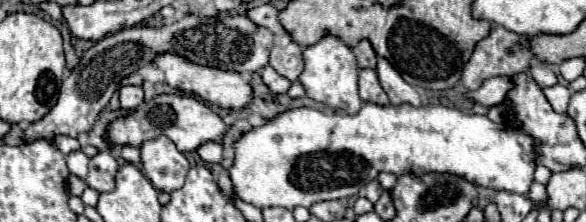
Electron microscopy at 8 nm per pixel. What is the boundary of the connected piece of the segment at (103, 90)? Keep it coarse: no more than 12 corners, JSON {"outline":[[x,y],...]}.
{"outline":[[185,16],[95,42],[25,136],[89,132],[157,52],[257,72],[273,34],[247,16]]}

